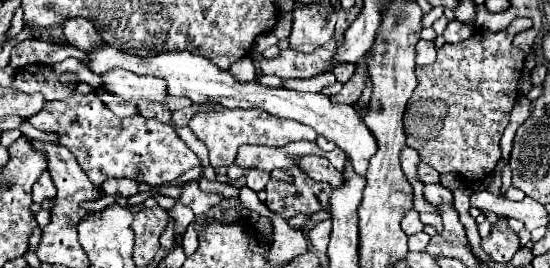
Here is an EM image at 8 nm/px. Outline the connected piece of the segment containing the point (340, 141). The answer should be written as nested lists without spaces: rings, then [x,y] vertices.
[[[97,44],[91,52],[87,52],[85,66],[95,74],[105,74],[115,68],[129,70],[133,74],[149,74],[163,78],[169,86],[169,94],[173,96],[187,96],[193,104],[219,104],[225,108],[259,108],[265,110],[271,116],[277,118],[289,118],[295,122],[301,122],[305,126],[311,126],[317,134],[325,136],[327,140],[333,140],[349,158],[357,174],[365,176],[370,158],[377,152],[377,140],[365,126],[363,118],[359,118],[353,110],[353,106],[341,106],[333,104],[331,98],[323,94],[311,94],[311,92],[293,92],[285,88],[267,88],[259,84],[257,80],[243,82],[235,78],[231,72],[219,70],[213,62],[209,62],[203,56],[191,54],[191,52],[165,52],[157,56],[133,56],[127,52],[121,52],[109,44]]]

